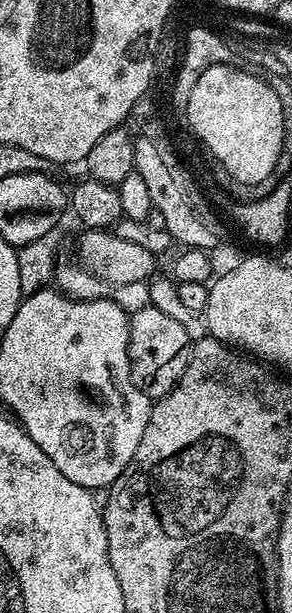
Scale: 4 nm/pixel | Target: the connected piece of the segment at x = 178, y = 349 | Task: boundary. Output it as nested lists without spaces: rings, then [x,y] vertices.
[[[151,306],[136,309],[130,316],[130,377],[132,382],[145,396],[149,396],[151,401],[167,396],[180,382],[184,374],[184,366],[188,366],[191,347],[192,341],[187,331],[175,319]]]

